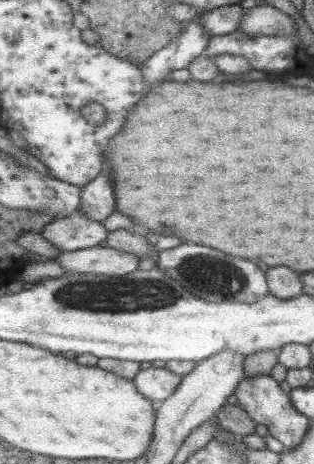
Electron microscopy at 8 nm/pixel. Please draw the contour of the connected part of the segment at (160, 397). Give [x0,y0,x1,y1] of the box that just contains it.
[133,366,183,404]

